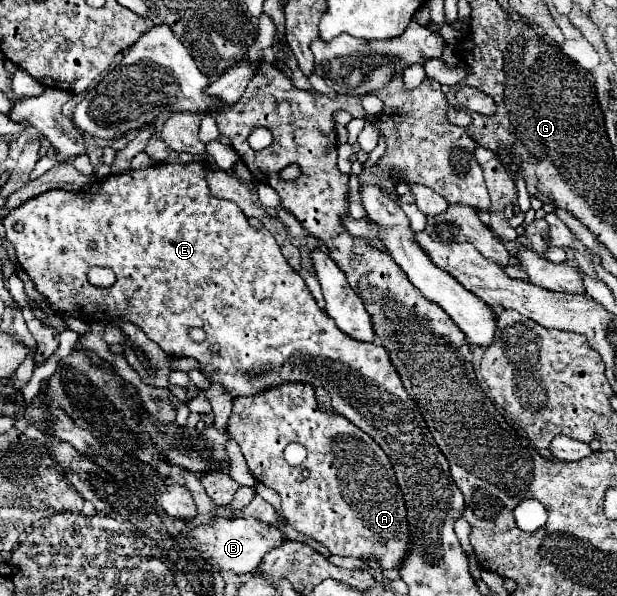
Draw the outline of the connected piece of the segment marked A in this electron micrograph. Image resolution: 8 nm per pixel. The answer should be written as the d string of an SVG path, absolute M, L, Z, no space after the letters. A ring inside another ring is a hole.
M287 383L287 385L281 385L281 387L275 387L275 389L269 389L267 393L261 393L259 397L239 397L233 401L233 413L229 417L229 433L233 435L233 439L239 443L241 447L241 453L247 461L247 467L251 469L251 473L255 475L257 481L261 481L263 485L275 489L279 495L281 495L281 503L283 503L283 515L287 517L289 525L293 525L297 531L317 539L319 543L323 543L333 555L341 555L341 557L359 557L359 559L373 559L377 561L383 569L399 569L401 563L405 561L407 557L407 549L411 547L411 533L409 533L409 525L407 525L407 509L405 509L405 501L403 501L403 493L397 485L397 479L395 479L395 473L393 473L393 467L387 459L387 455L381 451L381 447L367 435L363 433L359 427L351 425L345 417L339 417L337 413L333 413L331 417L327 417L327 413L323 413L319 409L319 405L315 405L315 387L311 385L299 385L299 383ZM291 441L297 441L301 443L303 447L307 447L307 469L309 469L309 477L303 479L301 475L301 469L303 467L291 467L287 465L287 461L283 459L283 449L291 443Z

